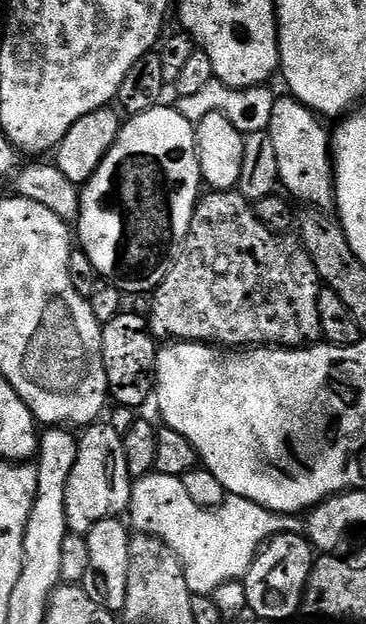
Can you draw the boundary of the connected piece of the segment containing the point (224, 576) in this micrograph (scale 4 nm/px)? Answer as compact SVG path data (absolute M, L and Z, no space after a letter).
M150 472L145 477L137 477L132 483L132 504L130 525L135 532L149 533L158 539L162 539L178 555L178 559L184 568L188 590L194 593L211 594L222 583L238 581L244 578L250 571L257 553L264 543L277 533L303 534L306 529L305 522L299 516L291 513L275 513L266 507L254 503L245 497L225 496L224 502L217 509L198 507L194 499L186 492L183 480L179 477L162 475L158 472Z

